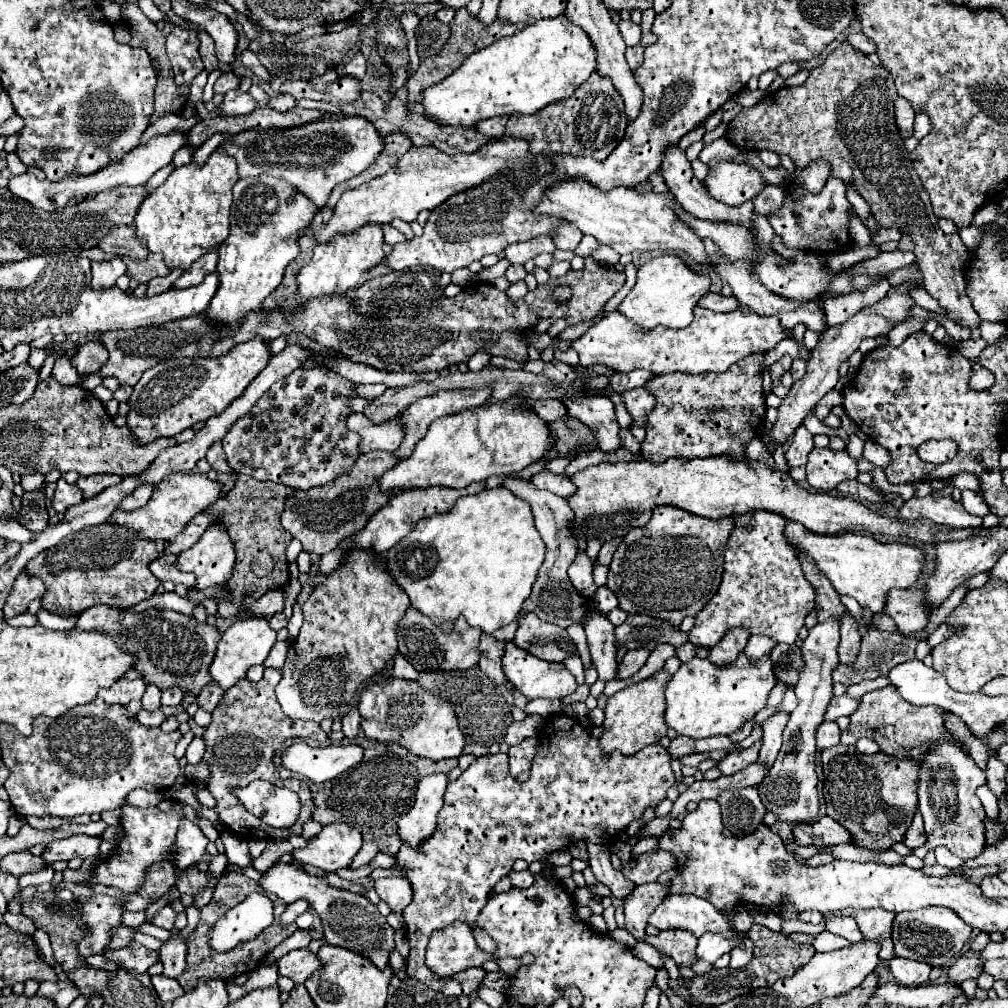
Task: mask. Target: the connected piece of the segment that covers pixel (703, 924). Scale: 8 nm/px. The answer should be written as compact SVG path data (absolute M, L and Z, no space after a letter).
M669 894L651 914L649 924L659 930L681 928L693 932L697 938L705 932L717 932L735 940L731 922L713 904L693 894Z

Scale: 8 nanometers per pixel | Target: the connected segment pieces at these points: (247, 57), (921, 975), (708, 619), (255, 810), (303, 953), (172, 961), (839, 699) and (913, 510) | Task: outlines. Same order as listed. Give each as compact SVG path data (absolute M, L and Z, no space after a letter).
M247 50L247 54L243 54L243 56L241 56L241 60L243 60L243 64L245 64L245 66L247 66L247 68L249 68L249 70L259 78L259 80L261 80L261 76L263 76L263 74L269 74L269 72L259 64L257 56L255 56L255 54L251 54L249 50Z
M891 958L889 960L889 970L893 972L895 980L901 986L923 986L929 980L929 972L931 966L923 964L923 962L915 962L915 960L905 960L905 958Z
M755 510L749 514L735 516L735 526L725 544L723 580L715 596L703 606L699 616L695 616L695 626L687 634L691 644L711 648L723 638L723 632L727 632L727 628L735 628L735 626L743 626L751 634L769 636L775 642L785 642L785 644L795 642L799 630L803 628L805 616L815 608L815 590L811 590L811 584L807 584L807 580L803 578L797 554L787 542L785 524L787 520L783 516L767 512L767 510Z
M255 780L247 788L238 788L235 795L253 816L261 818L265 824L269 824L273 828L291 828L299 818L299 810L301 810L299 796L287 788L275 788L273 784L269 784L265 780Z
M309 948L291 950L283 958L279 958L277 964L279 964L281 976L287 976L299 984L303 984L307 978L313 976L315 970L319 970L323 966L323 962L317 958L317 954L313 954Z
M173 928L171 930L171 938L167 942L161 944L161 962L163 962L163 974L169 978L177 978L183 974L185 968L185 954L187 954L187 946L185 940L181 938L179 930Z
M843 694L843 696L835 696L831 700L831 704L827 706L827 712L825 712L825 720L837 720L841 716L851 716L857 708L859 708L859 698L851 698L849 694Z
M925 496L911 498L899 508L899 520L917 520L927 518L935 524L947 528L973 528L979 530L983 526L981 516L973 516L963 508L961 500L953 500L953 496Z

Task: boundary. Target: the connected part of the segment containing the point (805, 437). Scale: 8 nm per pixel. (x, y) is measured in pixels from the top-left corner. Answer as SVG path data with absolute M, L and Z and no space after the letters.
M799 426L795 436L793 436L793 440L791 440L791 444L789 444L789 448L787 448L787 452L785 452L785 458L787 458L789 466L791 468L805 466L807 464L807 456L809 456L809 452L813 448L815 448L813 434L805 426Z

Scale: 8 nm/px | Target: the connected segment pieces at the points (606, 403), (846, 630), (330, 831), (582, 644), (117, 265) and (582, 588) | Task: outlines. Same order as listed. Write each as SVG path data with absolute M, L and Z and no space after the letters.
M575 394L563 400L563 404L567 406L569 416L589 426L595 440L599 442L601 452L615 452L617 448L621 448L619 424L615 420L615 406L609 398Z
M845 612L841 618L841 644L839 644L841 664L851 664L859 652L861 632L857 626L859 626L857 618L851 612Z
M345 822L327 824L319 836L311 838L305 848L295 850L293 856L301 864L311 864L321 870L335 872L339 868L349 868L361 844L363 836L357 828Z
M578 622L567 628L569 637L574 642L585 669L591 665L591 655L588 649L587 638L583 626Z
M121 258L109 262L93 262L93 288L105 290L115 286L115 280L127 272L127 266Z
M579 552L575 562L569 568L571 582L575 584L575 588L579 588L579 592L583 592L583 596L593 596L597 590L593 582L593 566L595 566L595 560L591 560L585 552Z

